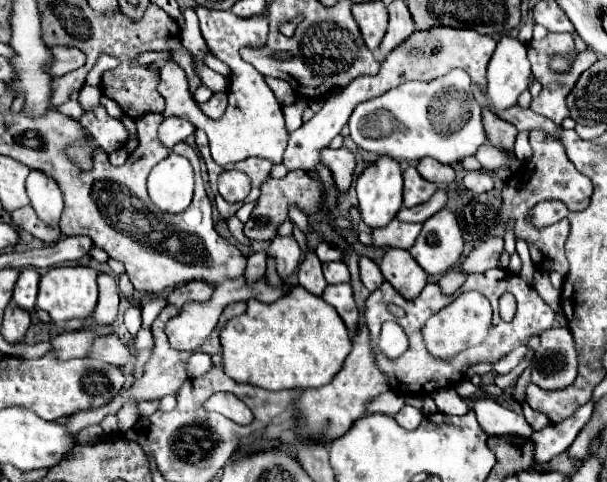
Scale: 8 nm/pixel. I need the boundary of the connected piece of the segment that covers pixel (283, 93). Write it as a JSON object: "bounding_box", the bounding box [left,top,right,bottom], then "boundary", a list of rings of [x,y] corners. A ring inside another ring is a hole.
{"bounding_box":[265,77,296,106],"boundary":[[[265,77],[267,85],[271,87],[271,91],[275,93],[278,102],[282,106],[291,105],[296,100],[296,93],[291,89],[291,85],[287,81],[281,81],[281,79],[273,79],[273,77]]]}

